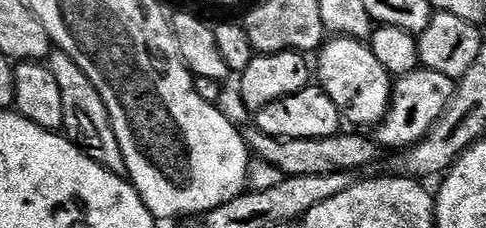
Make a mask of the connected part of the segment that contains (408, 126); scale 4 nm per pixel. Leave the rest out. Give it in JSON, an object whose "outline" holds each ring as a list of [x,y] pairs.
{"outline":[[[418,67],[414,72],[398,77],[391,90],[390,107],[384,118],[373,132],[373,139],[384,149],[402,150],[416,144],[421,137],[437,122],[455,93],[456,81],[445,74],[437,74],[425,67]]]}

